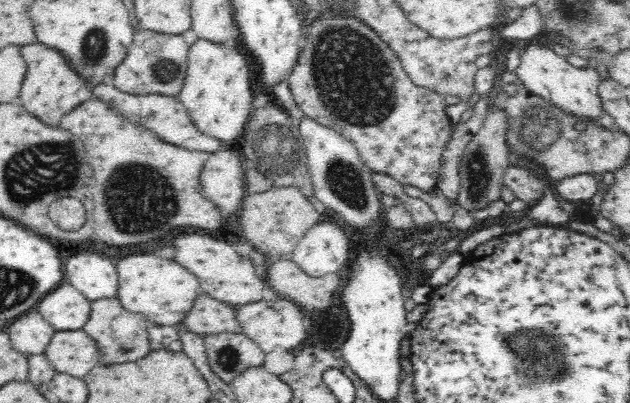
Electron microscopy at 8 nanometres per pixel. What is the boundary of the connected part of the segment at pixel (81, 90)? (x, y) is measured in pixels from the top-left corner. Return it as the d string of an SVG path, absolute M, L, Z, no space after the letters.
M38 42L22 46L20 50L26 61L26 76L18 95L23 102L22 106L47 125L58 126L62 116L93 96L92 83L70 67L70 61L64 53Z

